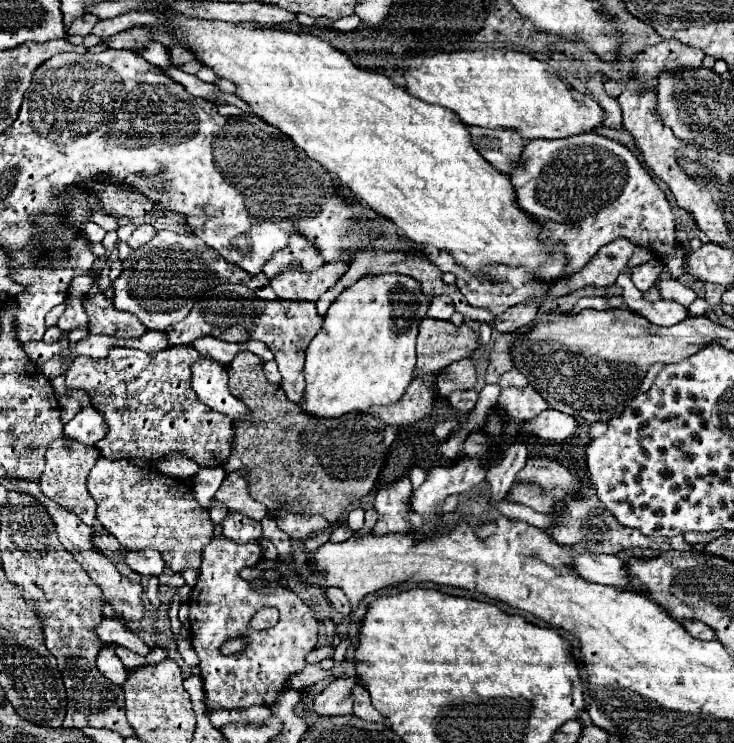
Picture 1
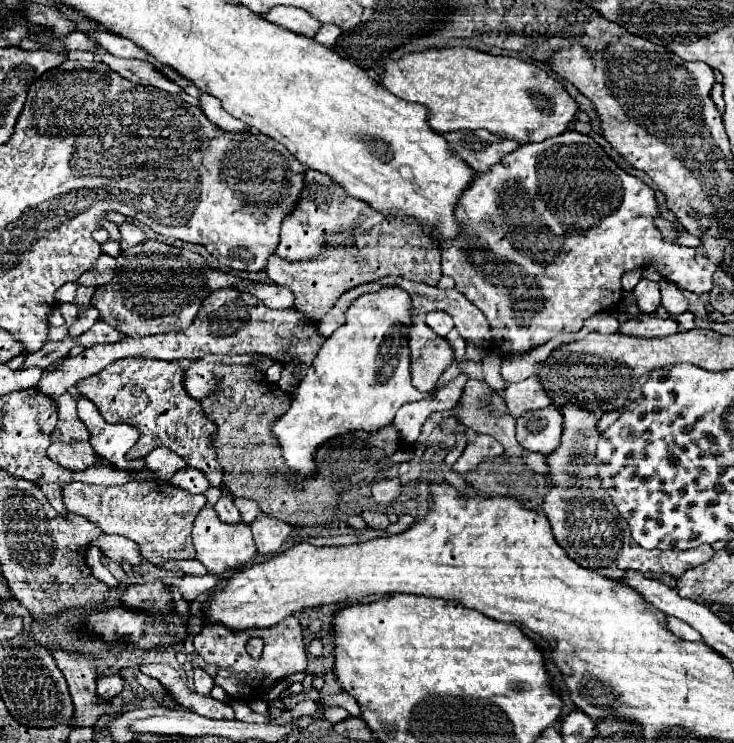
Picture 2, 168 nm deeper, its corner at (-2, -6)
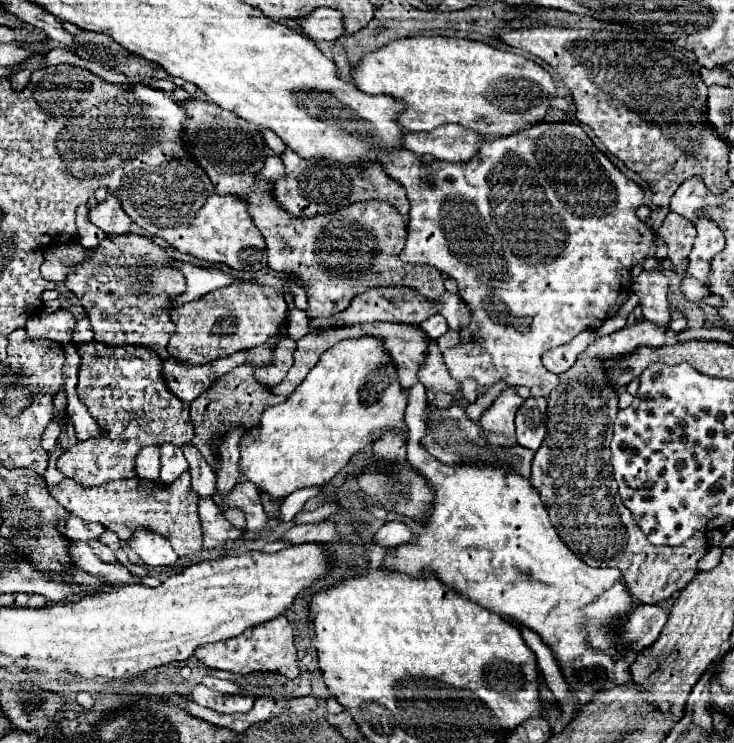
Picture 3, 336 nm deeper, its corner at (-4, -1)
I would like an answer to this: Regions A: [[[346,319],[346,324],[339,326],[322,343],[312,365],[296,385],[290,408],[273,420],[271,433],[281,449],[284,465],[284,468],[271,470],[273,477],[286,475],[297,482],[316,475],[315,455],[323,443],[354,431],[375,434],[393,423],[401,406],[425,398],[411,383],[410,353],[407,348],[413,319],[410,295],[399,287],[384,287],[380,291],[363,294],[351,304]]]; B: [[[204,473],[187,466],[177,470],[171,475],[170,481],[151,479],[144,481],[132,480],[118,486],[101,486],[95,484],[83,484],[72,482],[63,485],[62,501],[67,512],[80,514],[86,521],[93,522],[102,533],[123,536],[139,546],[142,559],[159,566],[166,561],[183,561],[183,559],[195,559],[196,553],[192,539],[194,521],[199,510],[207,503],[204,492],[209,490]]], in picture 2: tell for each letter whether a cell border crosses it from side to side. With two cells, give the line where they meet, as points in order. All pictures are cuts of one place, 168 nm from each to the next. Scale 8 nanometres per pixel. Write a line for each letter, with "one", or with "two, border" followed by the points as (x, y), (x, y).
A: one
B: two, border (168, 482), (187, 492), (203, 494)

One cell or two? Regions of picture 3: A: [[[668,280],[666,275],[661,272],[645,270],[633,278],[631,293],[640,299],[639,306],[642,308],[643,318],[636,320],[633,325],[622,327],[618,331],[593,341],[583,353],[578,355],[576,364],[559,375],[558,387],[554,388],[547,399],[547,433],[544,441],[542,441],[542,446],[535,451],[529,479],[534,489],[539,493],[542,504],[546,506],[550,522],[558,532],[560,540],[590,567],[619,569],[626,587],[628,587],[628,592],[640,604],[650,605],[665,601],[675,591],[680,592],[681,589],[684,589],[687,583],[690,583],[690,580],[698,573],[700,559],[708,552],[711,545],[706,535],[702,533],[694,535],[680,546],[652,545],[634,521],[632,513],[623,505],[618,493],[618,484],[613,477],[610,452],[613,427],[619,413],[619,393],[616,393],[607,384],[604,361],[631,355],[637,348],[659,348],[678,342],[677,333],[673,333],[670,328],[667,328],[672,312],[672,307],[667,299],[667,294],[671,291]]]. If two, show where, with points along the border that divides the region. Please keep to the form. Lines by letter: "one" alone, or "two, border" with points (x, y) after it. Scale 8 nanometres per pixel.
A: two, border (643, 319), (650, 320), (666, 328)

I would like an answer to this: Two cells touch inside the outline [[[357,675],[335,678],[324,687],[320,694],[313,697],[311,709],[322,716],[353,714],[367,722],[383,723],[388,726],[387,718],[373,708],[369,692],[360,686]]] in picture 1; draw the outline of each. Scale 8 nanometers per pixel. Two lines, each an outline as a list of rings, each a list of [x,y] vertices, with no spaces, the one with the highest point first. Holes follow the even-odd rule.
[[[357,675],[335,678],[313,697],[311,709],[322,716],[353,714],[353,689],[360,683]]]
[[[358,683],[358,685],[353,689],[354,715],[362,718],[362,720],[367,720],[367,722],[383,723],[385,726],[388,726],[387,718],[382,716],[376,708],[373,708],[370,694],[368,694],[369,692],[366,692],[364,685],[360,685],[361,683]]]

